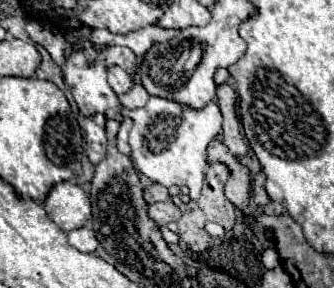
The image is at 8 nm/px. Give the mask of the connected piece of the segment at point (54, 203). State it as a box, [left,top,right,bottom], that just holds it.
[44,181,90,233]

